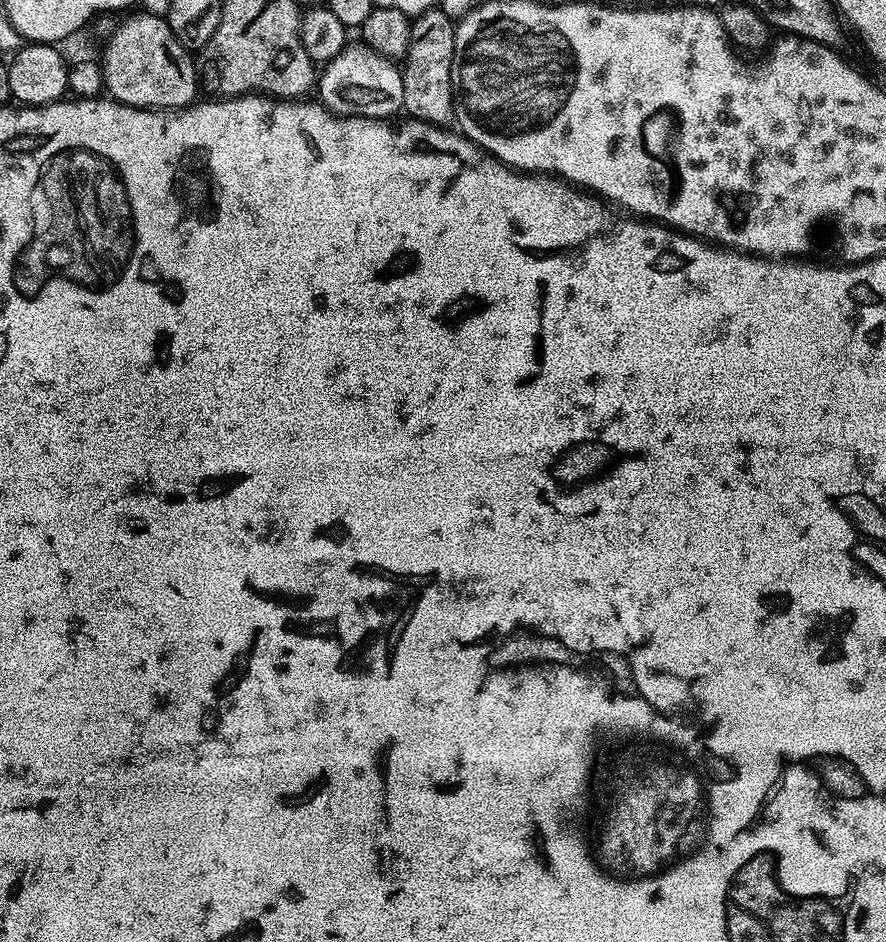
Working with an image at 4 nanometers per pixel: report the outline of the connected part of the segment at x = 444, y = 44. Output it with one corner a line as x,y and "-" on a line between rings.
439,6
415,17
412,45
402,64
404,73
403,111
411,119
425,120
437,128
456,124
454,65
456,63
456,24

